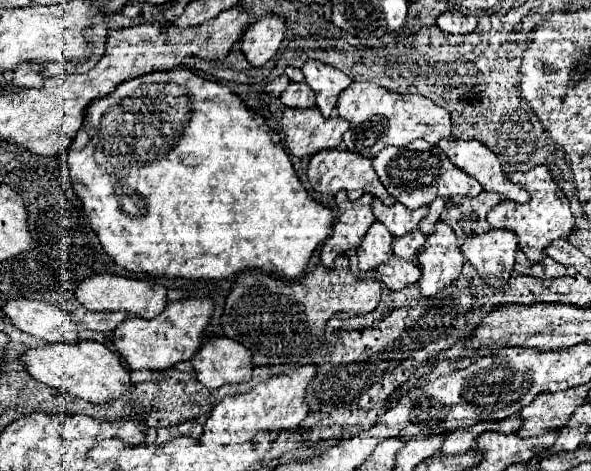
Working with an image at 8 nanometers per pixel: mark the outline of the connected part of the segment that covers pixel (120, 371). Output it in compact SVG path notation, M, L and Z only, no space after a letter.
M79 340L77 344L45 344L39 348L31 348L19 356L23 368L39 382L65 390L71 396L83 398L87 402L111 402L111 398L119 398L131 388L129 370L121 364L119 356L109 350L105 344Z

